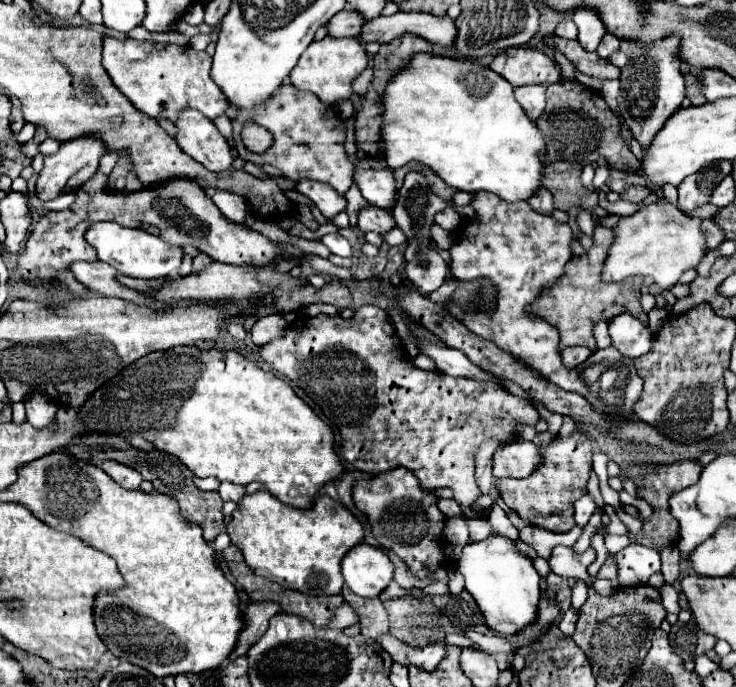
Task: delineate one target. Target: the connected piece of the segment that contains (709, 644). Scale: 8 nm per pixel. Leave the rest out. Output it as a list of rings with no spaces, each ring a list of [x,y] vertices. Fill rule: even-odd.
[[[697,631],[697,649],[695,649],[695,655],[703,655],[707,651],[711,651],[715,647],[715,637],[703,633],[703,631]]]

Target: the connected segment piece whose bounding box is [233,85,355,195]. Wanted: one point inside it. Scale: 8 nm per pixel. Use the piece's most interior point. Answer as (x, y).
(308, 137)

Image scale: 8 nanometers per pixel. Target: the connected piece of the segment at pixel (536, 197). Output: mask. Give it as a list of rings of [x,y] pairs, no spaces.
[[[543,185],[533,193],[533,197],[527,199],[527,203],[539,211],[541,215],[551,215],[553,211],[553,197],[551,197],[551,191],[547,191]]]

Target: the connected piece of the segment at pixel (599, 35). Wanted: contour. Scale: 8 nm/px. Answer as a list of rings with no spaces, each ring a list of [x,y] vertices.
[[[581,7],[573,13],[573,21],[579,29],[579,37],[577,41],[587,49],[587,51],[597,51],[599,41],[603,39],[603,35],[607,33],[605,23],[601,21],[599,13],[595,9],[587,9]]]

